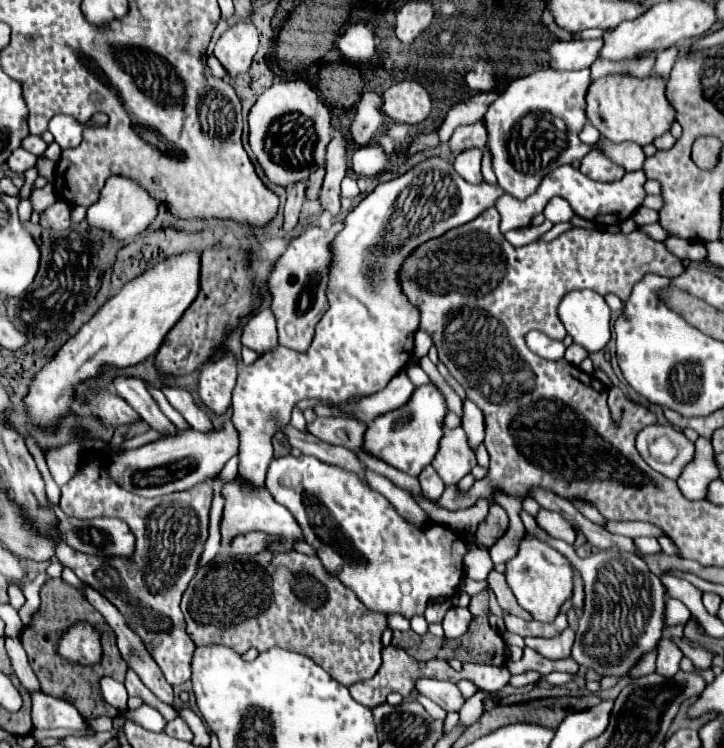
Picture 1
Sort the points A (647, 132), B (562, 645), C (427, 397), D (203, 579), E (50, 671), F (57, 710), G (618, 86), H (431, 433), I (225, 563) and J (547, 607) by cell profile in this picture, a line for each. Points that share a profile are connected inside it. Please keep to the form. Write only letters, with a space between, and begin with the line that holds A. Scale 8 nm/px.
A G
B
C H
D I
E
F
J

